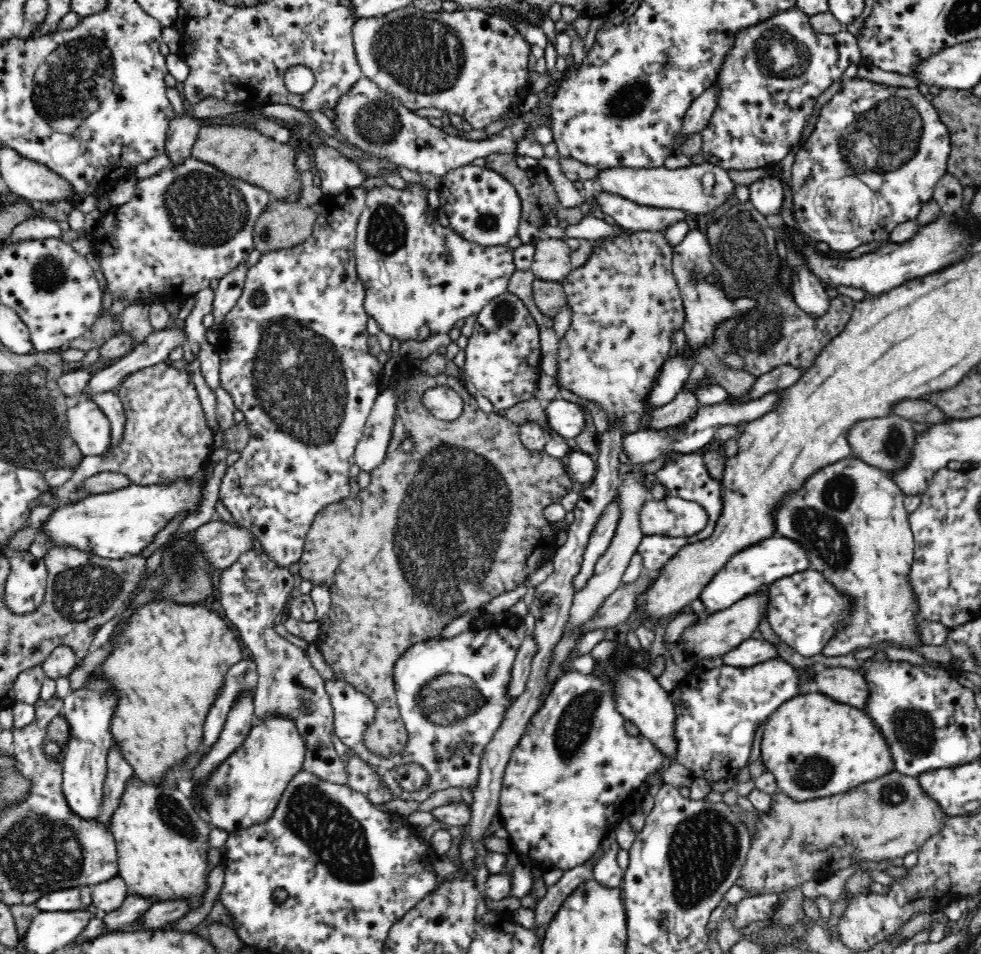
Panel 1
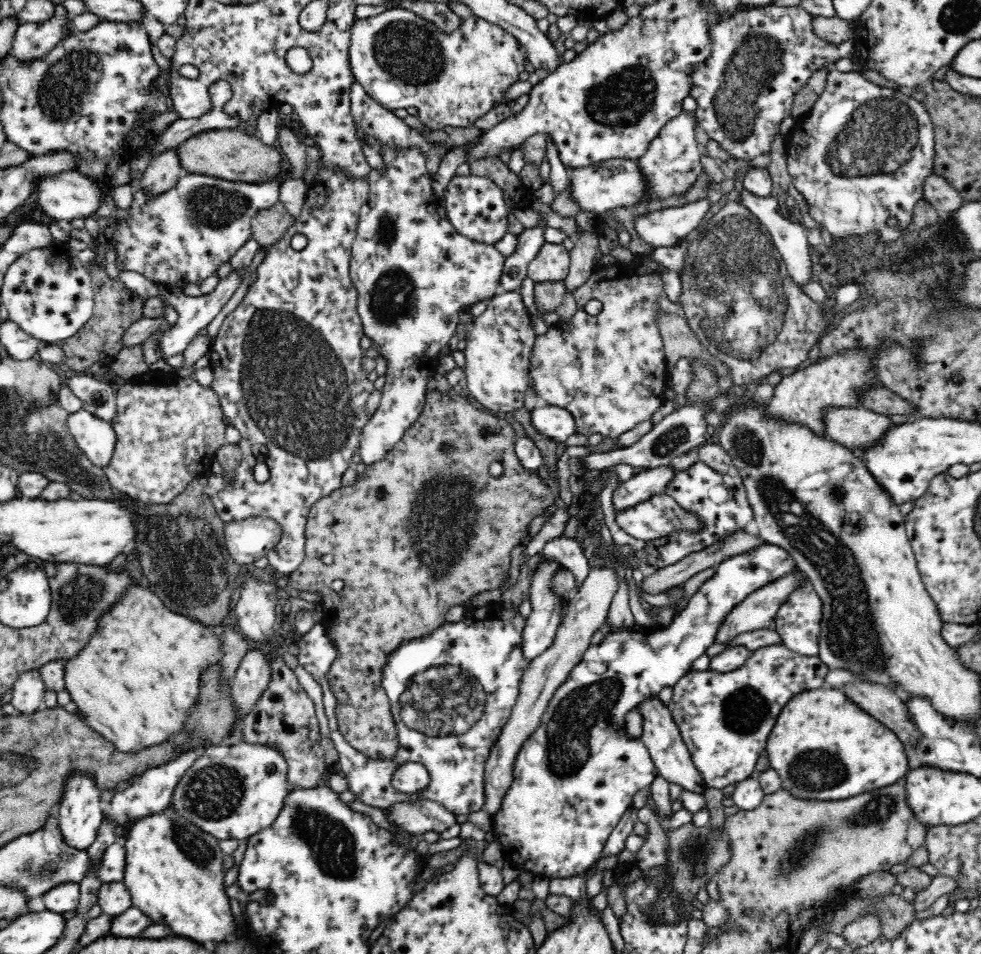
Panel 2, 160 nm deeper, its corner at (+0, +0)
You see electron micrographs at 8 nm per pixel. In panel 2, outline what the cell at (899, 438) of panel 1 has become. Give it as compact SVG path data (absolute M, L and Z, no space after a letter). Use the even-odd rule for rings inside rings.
M824 406L822 408L824 434L853 450L866 448L892 426L888 415L868 410L862 406Z

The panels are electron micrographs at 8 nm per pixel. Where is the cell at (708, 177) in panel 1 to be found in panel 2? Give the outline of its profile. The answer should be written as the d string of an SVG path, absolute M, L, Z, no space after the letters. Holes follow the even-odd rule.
M611 159L588 167L569 170L570 199L576 203L578 214L582 211L599 216L606 210L638 204L644 196L646 181L637 163L630 159Z

